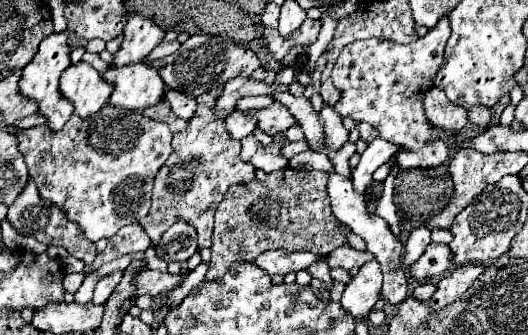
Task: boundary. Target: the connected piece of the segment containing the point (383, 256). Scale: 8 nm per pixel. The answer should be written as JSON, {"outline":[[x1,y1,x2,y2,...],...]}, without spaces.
{"outline":[[328,172,328,196,332,202,332,212,334,216,346,224,354,234,358,234,364,242,368,252,374,254,374,258,378,260,382,274,384,274,384,284,382,284,382,298,390,304,400,304,406,298,406,290,408,290,408,278,404,274,404,266,402,266,402,242,398,242,398,238,394,236,394,232,390,230,388,222,376,214,368,214,366,206,364,206,364,196,358,196,352,188,350,178,344,178,336,172]]}

